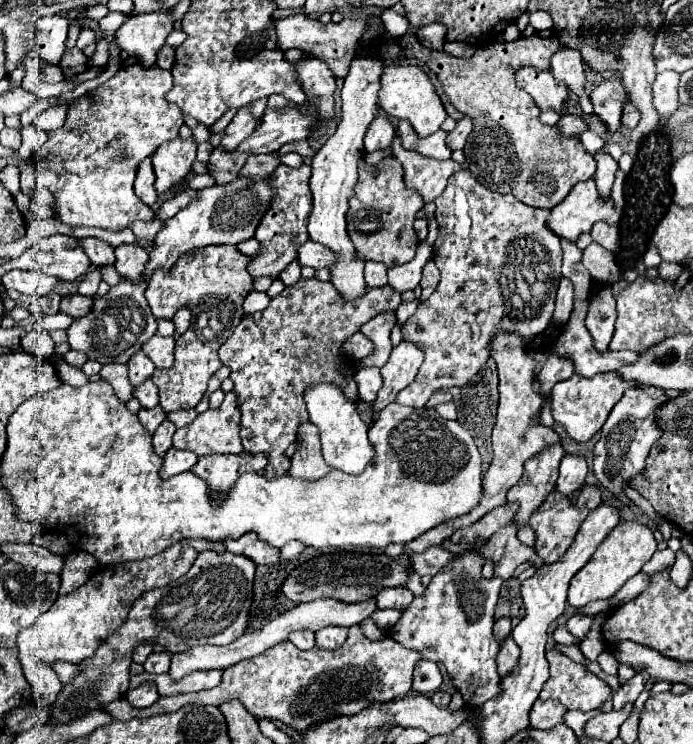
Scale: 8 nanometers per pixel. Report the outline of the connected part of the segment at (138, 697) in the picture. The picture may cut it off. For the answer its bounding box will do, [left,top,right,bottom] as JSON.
[126,681,160,709]

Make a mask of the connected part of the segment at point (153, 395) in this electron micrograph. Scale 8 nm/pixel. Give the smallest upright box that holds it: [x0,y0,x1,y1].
[134,379,158,407]

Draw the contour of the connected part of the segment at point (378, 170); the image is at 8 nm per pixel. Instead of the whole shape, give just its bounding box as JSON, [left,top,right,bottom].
[348,157,424,267]

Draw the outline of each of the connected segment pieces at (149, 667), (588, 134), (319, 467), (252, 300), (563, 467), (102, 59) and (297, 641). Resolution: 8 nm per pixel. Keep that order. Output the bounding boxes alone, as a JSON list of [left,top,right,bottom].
[[144,653,172,673],[580,131,604,153],[288,421,330,479],[244,293,270,315],[556,455,588,497],[88,41,106,67],[288,631,314,649]]

